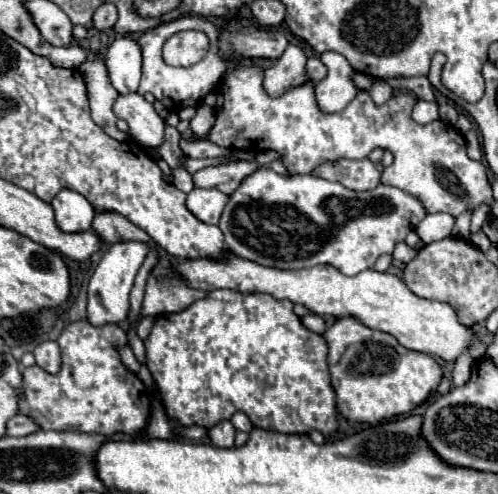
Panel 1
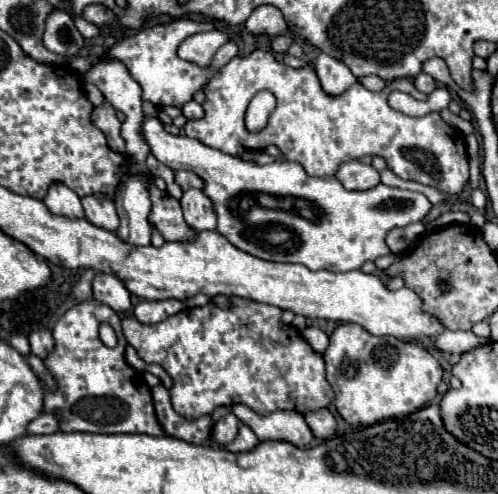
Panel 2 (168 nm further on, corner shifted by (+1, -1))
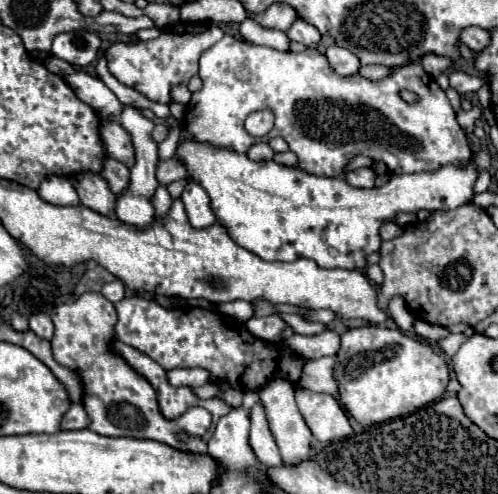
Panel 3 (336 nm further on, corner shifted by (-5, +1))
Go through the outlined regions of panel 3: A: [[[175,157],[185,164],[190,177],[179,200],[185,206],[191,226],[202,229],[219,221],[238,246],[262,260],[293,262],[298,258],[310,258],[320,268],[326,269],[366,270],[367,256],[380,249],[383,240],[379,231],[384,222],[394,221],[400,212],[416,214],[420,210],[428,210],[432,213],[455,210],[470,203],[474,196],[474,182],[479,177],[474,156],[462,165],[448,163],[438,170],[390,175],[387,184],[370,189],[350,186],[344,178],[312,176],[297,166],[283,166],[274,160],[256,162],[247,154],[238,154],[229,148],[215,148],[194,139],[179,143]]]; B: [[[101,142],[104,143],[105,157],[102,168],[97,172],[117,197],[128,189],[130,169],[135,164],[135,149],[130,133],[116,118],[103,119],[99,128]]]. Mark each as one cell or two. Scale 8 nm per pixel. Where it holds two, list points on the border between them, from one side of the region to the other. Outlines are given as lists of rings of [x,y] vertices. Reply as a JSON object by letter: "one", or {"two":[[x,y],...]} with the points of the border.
{"A":{"two":[[190,180],[194,180],[207,193],[211,210],[217,220]]},"B":{"two":[[107,157],[113,157],[117,161],[121,161],[129,169]]}}

